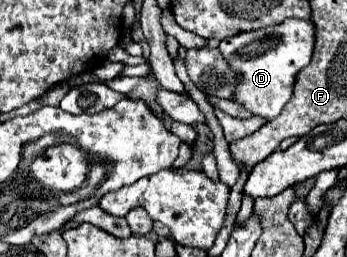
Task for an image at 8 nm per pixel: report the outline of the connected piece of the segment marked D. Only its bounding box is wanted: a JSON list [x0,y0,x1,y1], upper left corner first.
[219,16,315,120]

